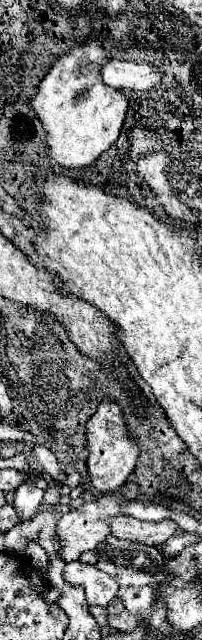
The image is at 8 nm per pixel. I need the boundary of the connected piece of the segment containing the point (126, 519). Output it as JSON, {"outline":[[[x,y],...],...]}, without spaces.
{"outline":[[[116,516],[108,520],[110,532],[116,538],[124,538],[130,542],[138,542],[138,544],[146,544],[146,546],[156,546],[166,542],[170,536],[176,534],[178,526],[172,520],[164,520],[164,522],[140,522],[132,516]]]}

